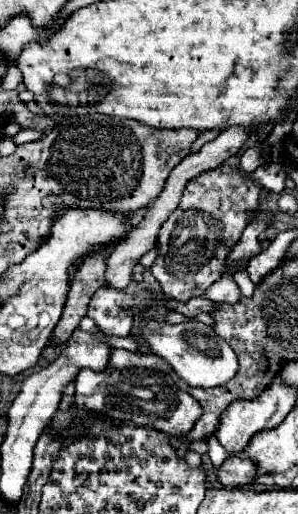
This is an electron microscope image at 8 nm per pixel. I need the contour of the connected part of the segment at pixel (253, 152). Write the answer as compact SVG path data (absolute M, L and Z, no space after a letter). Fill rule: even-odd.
M255 147L247 149L247 151L241 155L241 171L251 173L251 171L255 171L259 165L261 165L261 153L259 153Z

